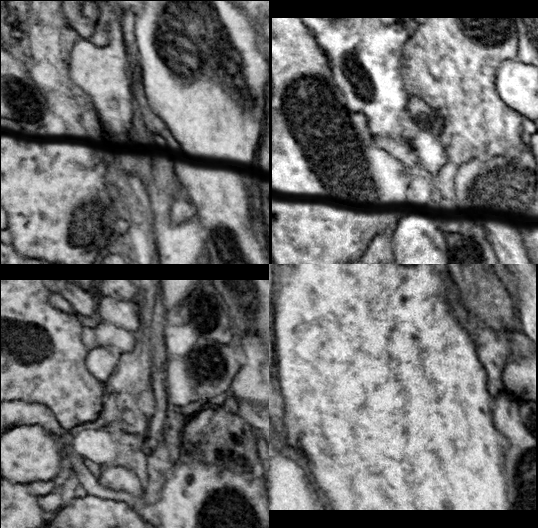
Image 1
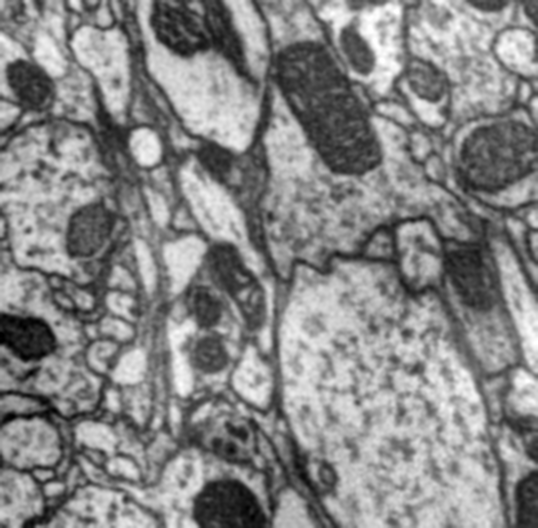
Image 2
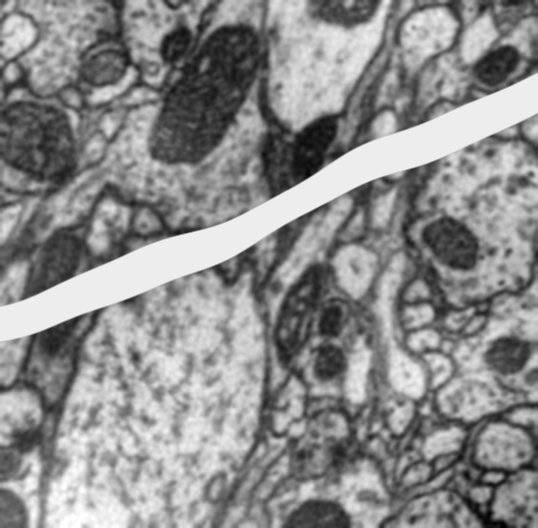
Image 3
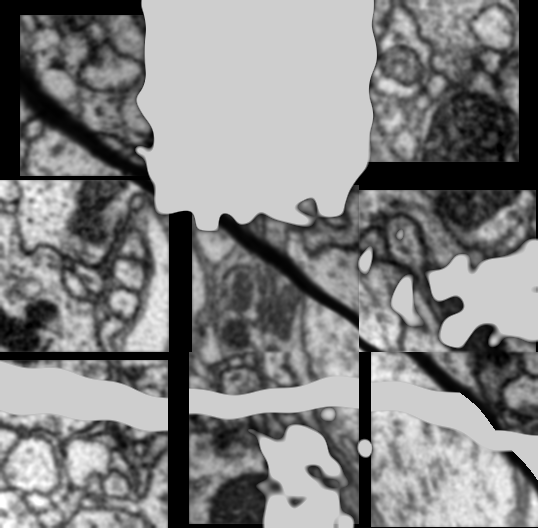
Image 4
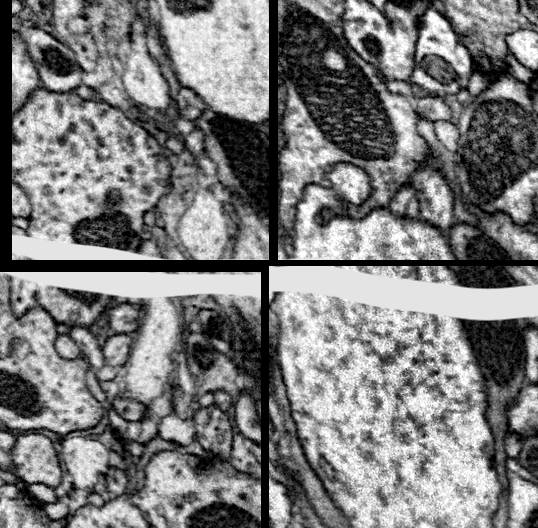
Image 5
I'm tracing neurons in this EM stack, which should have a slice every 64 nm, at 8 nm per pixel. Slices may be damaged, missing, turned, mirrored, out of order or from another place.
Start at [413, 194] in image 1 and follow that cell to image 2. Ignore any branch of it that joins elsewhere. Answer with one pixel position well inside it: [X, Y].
[421, 147]

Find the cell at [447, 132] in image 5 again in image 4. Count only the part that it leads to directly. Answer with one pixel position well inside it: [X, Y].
[404, 144]

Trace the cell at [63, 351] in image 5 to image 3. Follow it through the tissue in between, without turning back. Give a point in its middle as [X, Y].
[475, 323]

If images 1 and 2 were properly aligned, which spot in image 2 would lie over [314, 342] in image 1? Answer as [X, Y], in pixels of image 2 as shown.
[316, 370]

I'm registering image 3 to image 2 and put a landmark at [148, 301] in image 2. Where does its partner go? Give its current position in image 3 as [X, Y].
[393, 314]

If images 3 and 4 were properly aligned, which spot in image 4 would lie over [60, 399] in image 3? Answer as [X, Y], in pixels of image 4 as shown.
[482, 388]

